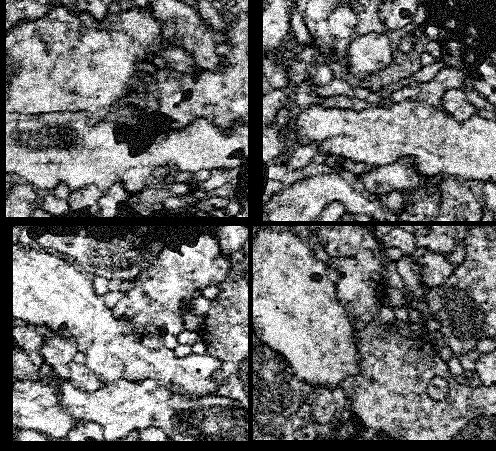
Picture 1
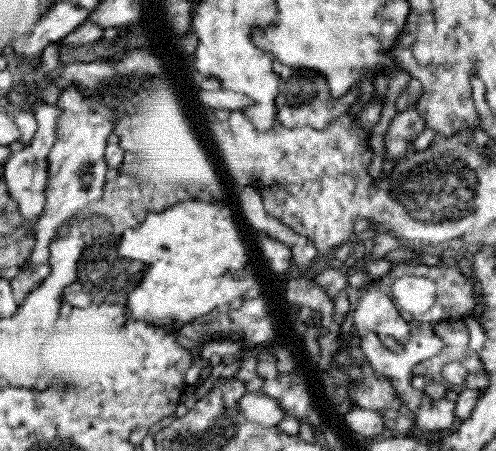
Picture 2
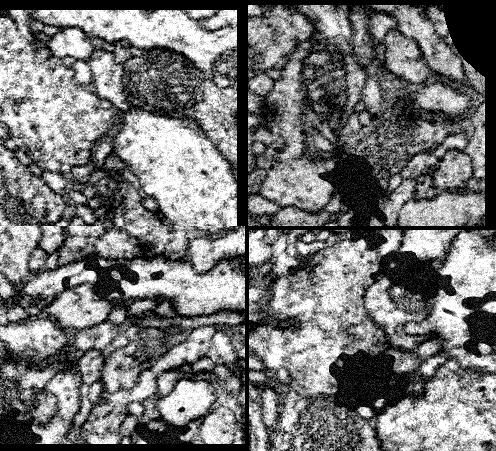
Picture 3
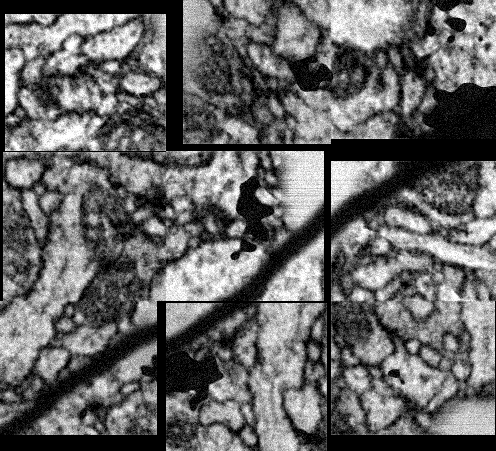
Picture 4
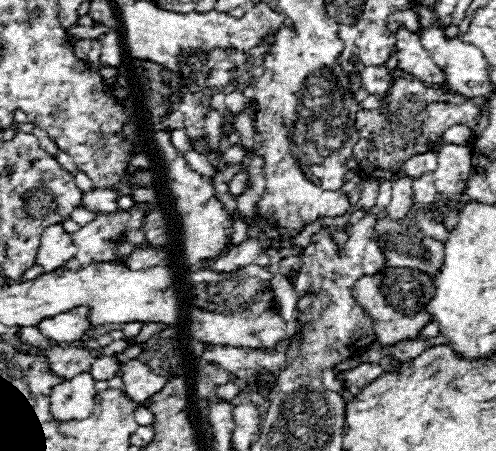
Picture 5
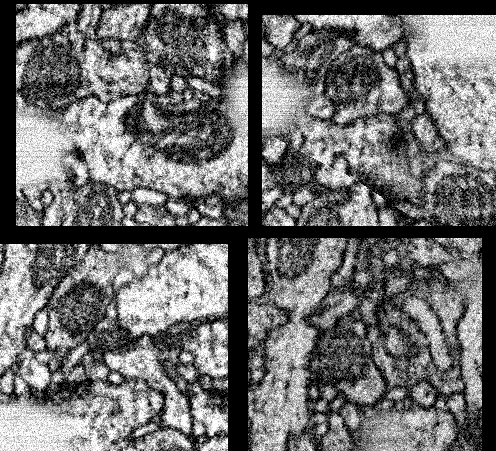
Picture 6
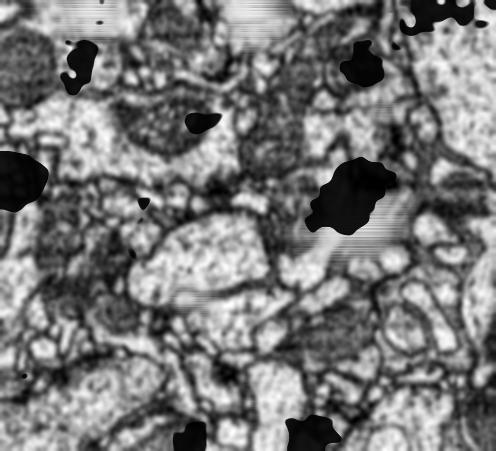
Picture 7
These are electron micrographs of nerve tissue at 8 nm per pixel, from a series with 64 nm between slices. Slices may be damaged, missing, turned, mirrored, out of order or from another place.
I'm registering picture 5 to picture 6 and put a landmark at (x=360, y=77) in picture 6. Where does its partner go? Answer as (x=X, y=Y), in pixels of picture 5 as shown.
(x=408, y=301)

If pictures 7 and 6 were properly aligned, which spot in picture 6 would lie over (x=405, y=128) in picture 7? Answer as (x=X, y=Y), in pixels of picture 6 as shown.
(x=406, y=135)

